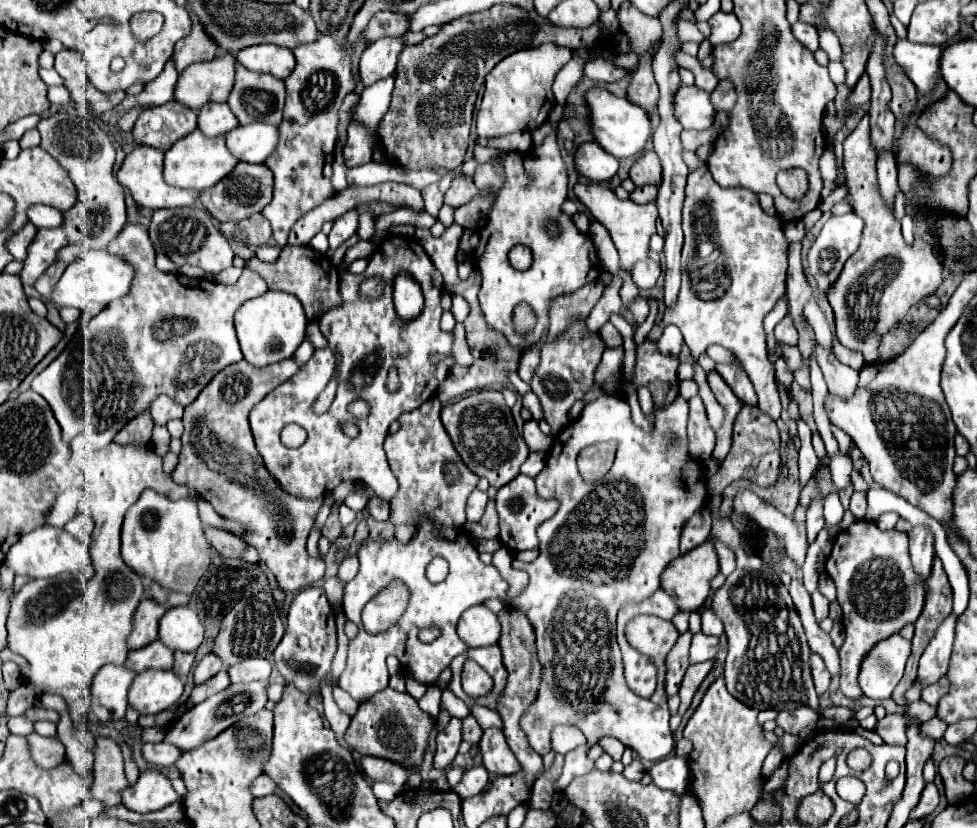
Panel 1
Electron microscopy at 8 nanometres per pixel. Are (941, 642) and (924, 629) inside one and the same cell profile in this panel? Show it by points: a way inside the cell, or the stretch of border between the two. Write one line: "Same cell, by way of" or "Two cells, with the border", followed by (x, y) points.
Two cells, with the border (917, 680), (921, 656), (924, 654), (930, 639), (932, 639), (940, 623), (953, 612)

